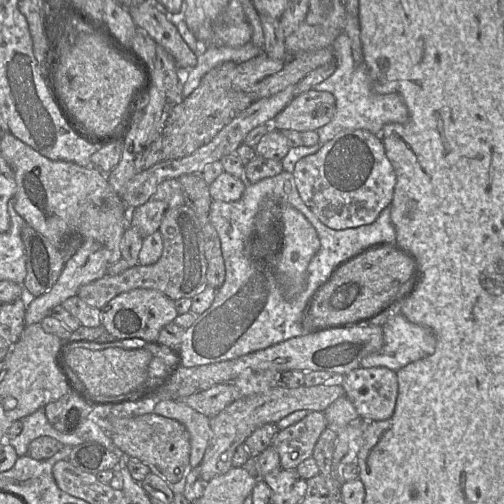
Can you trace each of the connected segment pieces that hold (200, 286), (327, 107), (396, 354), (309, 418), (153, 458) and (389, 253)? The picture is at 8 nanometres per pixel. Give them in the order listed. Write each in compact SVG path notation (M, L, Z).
M186 204L168 208L163 215L159 231L162 235L163 251L156 263L138 263L120 274L105 275L82 285L77 295L88 305L101 309L118 294L136 288L157 290L174 301L180 298L193 298L200 293L208 285L207 261L204 254L204 234L196 213Z
M310 89L296 95L271 126L276 130L316 131L333 119L335 102L332 93Z
M400 314L389 318L382 328L382 348L365 357L361 367L386 367L397 372L435 350L434 334L428 328L412 323Z
M310 411L299 422L280 429L271 445L279 454L281 467L295 470L302 461L312 457L314 447L327 427L323 412Z
M154 412L139 416L101 416L103 429L126 459L152 463L171 485L181 485L190 467L190 437L186 427L177 420Z
M382 244L370 247L337 267L334 274L321 285L313 295L309 314L303 321L306 332L324 330L355 324L373 318L394 300L401 300L408 292L408 286L417 275L415 260L411 254L402 250L397 244Z

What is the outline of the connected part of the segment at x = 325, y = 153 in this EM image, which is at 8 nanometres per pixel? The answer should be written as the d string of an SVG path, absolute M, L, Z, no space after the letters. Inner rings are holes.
M361 129L342 130L317 152L301 158L295 165L293 176L303 202L323 224L335 230L373 223L381 211L390 206L396 185L396 174L381 137Z

